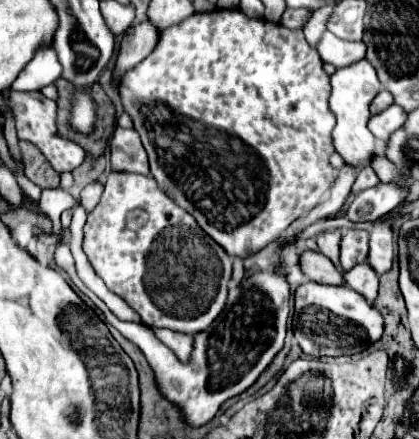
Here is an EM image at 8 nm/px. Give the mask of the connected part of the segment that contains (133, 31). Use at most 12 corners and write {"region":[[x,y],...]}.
{"region":[[149,21],[133,25],[119,49],[113,87],[157,45]]}

